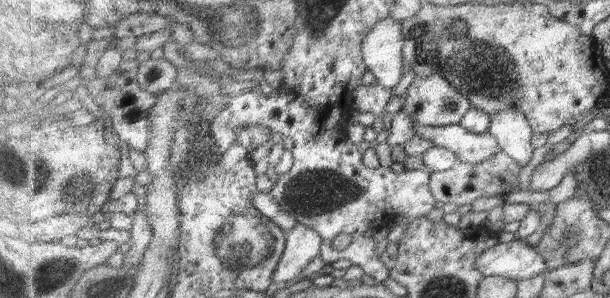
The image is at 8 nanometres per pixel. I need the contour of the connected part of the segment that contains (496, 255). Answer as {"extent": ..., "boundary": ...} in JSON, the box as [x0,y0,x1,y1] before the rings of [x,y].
{"extent":[477,238,548,282],"boundary":[[[515,238],[511,242],[503,242],[495,246],[493,250],[487,250],[487,253],[481,254],[477,258],[477,269],[485,275],[506,277],[517,282],[533,280],[540,274],[548,271],[547,260],[539,254],[536,246],[529,246],[523,239]]]}

